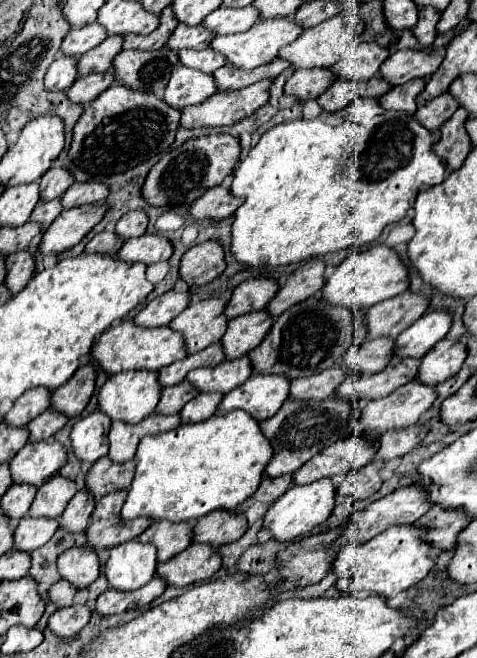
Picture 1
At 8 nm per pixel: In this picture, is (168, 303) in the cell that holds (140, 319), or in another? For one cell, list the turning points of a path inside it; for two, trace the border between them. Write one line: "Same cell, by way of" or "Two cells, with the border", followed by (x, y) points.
Same cell, by way of (150, 320)

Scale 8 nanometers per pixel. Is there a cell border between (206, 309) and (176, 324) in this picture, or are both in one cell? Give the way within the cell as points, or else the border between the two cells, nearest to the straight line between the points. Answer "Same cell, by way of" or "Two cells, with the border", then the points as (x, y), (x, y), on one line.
Same cell, by way of (198, 309)

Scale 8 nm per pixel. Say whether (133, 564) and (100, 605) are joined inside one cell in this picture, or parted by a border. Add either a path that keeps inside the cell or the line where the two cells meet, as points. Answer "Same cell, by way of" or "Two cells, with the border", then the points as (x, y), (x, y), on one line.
Two cells, with the border (110, 587), (121, 592), (132, 592), (142, 588), (156, 577)

